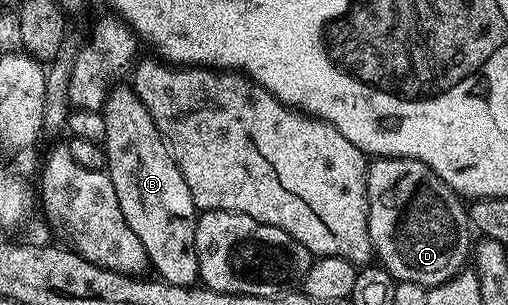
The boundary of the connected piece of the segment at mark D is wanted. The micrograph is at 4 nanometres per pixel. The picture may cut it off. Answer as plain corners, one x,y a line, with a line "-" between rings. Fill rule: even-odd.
375,157
370,160
367,169
367,224
374,258
391,274
392,279
400,283
416,283
428,289
441,285
464,270
466,263
463,262
466,259
468,262
469,252
473,247
473,238
471,239
473,231
469,226
469,211
464,200
456,195
453,189
449,189
449,185
445,185
445,181
441,181
441,177
437,177
437,173
433,173
433,169
429,169
429,165
409,157
389,157
388,159

